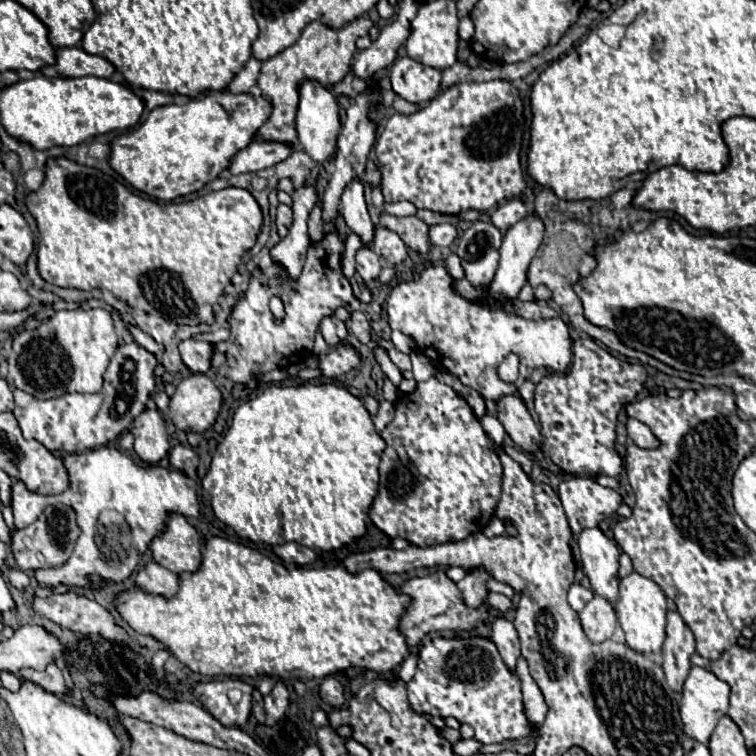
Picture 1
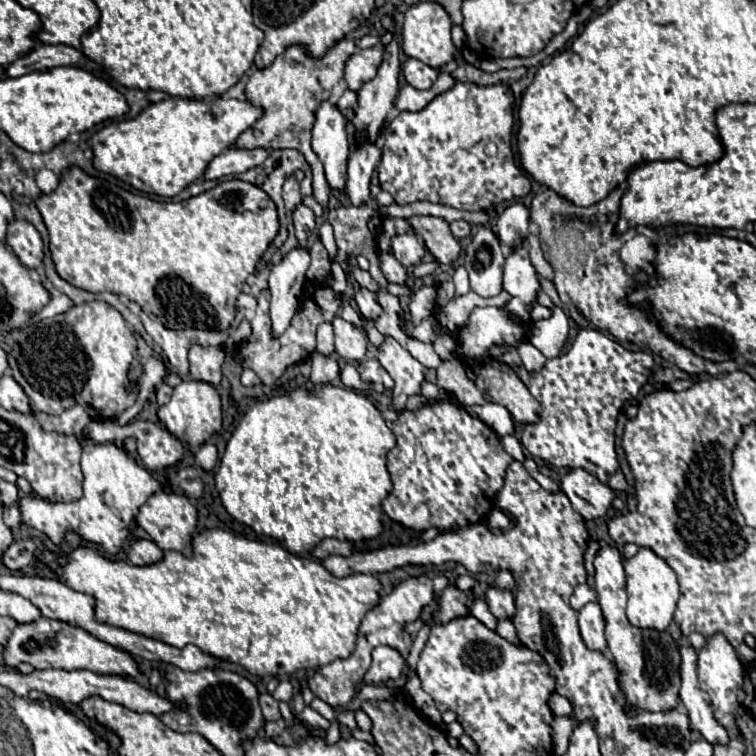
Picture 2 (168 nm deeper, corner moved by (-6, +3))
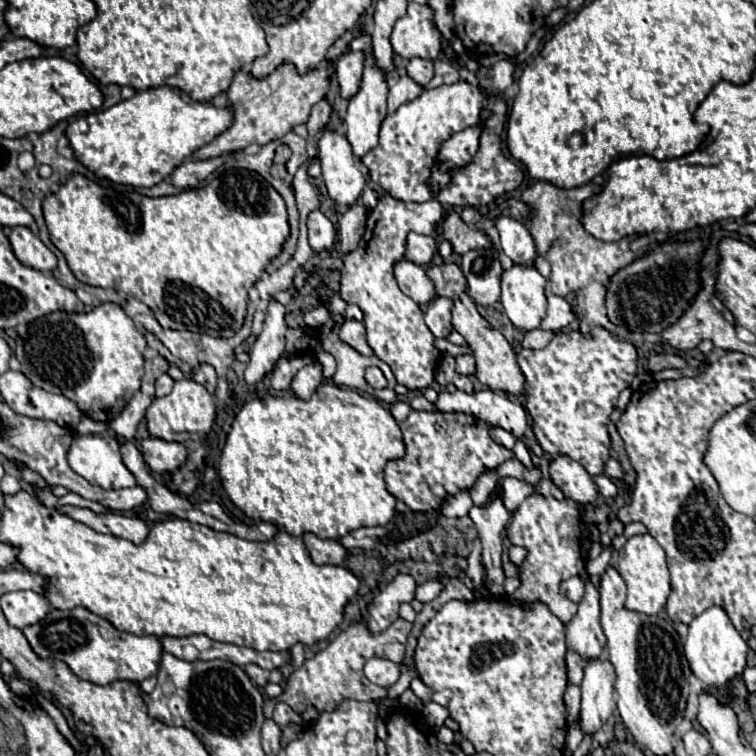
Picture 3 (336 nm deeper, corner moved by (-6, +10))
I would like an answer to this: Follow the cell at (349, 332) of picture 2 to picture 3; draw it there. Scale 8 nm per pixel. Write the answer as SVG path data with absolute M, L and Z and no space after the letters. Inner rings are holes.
M344 319L344 323L340 325L340 331L338 331L338 337L340 337L340 341L344 341L344 343L350 345L352 349L356 349L358 353L362 353L362 355L372 355L372 349L370 349L370 345L366 343L364 323L354 321L354 319Z

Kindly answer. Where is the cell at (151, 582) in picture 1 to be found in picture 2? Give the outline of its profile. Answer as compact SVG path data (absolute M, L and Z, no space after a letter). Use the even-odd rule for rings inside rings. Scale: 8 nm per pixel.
M134 540L134 542L128 546L126 554L128 554L128 560L130 560L132 564L144 566L144 564L154 564L154 562L158 562L164 552L162 552L162 550L158 548L158 544L152 542L152 540Z

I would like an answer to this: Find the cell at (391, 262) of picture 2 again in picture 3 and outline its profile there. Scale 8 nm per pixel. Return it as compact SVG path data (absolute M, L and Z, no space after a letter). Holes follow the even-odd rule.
M402 259L394 265L394 277L402 293L414 299L416 303L430 303L430 299L436 295L432 281L426 277L420 265Z

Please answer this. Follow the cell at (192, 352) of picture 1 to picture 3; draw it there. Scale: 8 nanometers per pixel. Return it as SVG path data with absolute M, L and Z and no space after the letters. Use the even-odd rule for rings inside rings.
M202 363L202 365L196 369L196 373L194 373L194 381L198 381L198 383L204 385L210 393L214 393L214 389L216 389L216 371L214 371L214 367L208 365L208 363Z

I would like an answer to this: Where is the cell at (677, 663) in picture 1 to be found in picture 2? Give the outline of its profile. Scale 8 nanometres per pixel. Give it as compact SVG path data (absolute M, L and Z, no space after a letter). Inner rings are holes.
M692 646L680 648L682 656L682 666L680 666L680 676L682 676L682 686L680 686L680 700L688 710L690 726L698 730L706 742L714 744L728 744L730 734L728 730L714 718L712 702L706 692L700 690L698 678L696 678L696 652Z

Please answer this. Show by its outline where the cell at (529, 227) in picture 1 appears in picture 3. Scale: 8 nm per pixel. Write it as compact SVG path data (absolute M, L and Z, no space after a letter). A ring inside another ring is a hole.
M514 263L502 273L500 303L514 327L530 331L540 325L546 315L544 287L546 279L534 265Z

